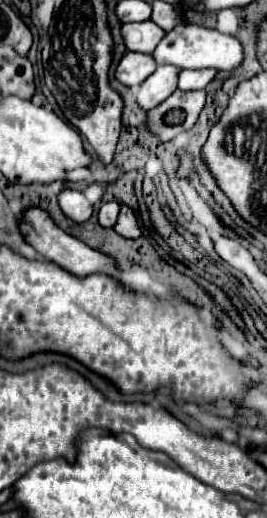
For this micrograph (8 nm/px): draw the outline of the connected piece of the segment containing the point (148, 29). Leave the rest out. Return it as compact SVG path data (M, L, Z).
M152 20L122 24L120 32L122 32L122 40L130 52L144 52L144 54L152 54L152 50L158 46L160 38L164 38L164 34L166 34Z

